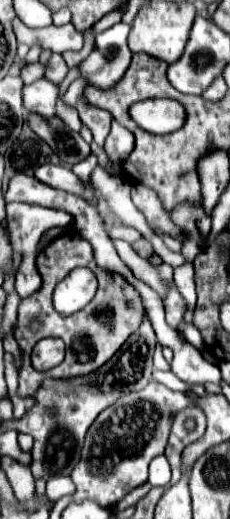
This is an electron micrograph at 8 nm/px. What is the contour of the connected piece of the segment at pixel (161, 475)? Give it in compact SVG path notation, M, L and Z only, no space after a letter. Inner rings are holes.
M158 455L150 463L150 479L152 485L168 485L170 483L170 465L164 455Z

